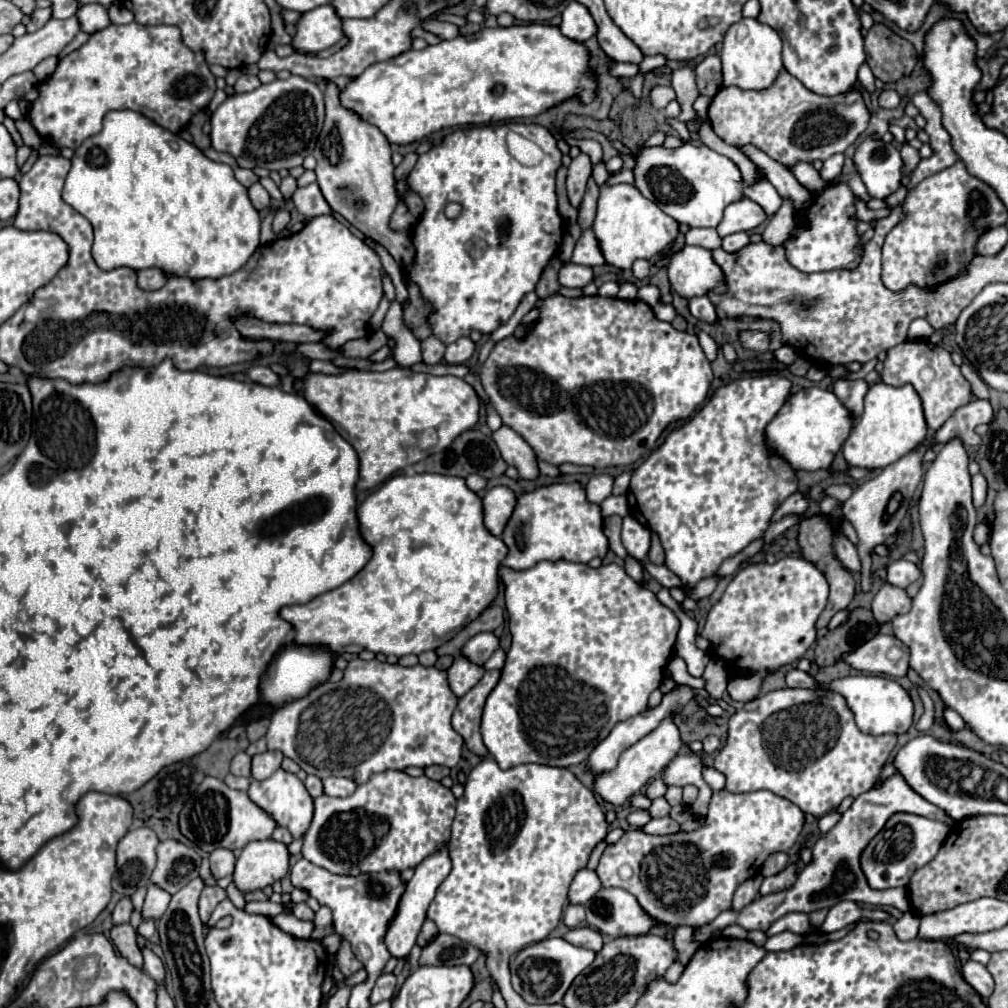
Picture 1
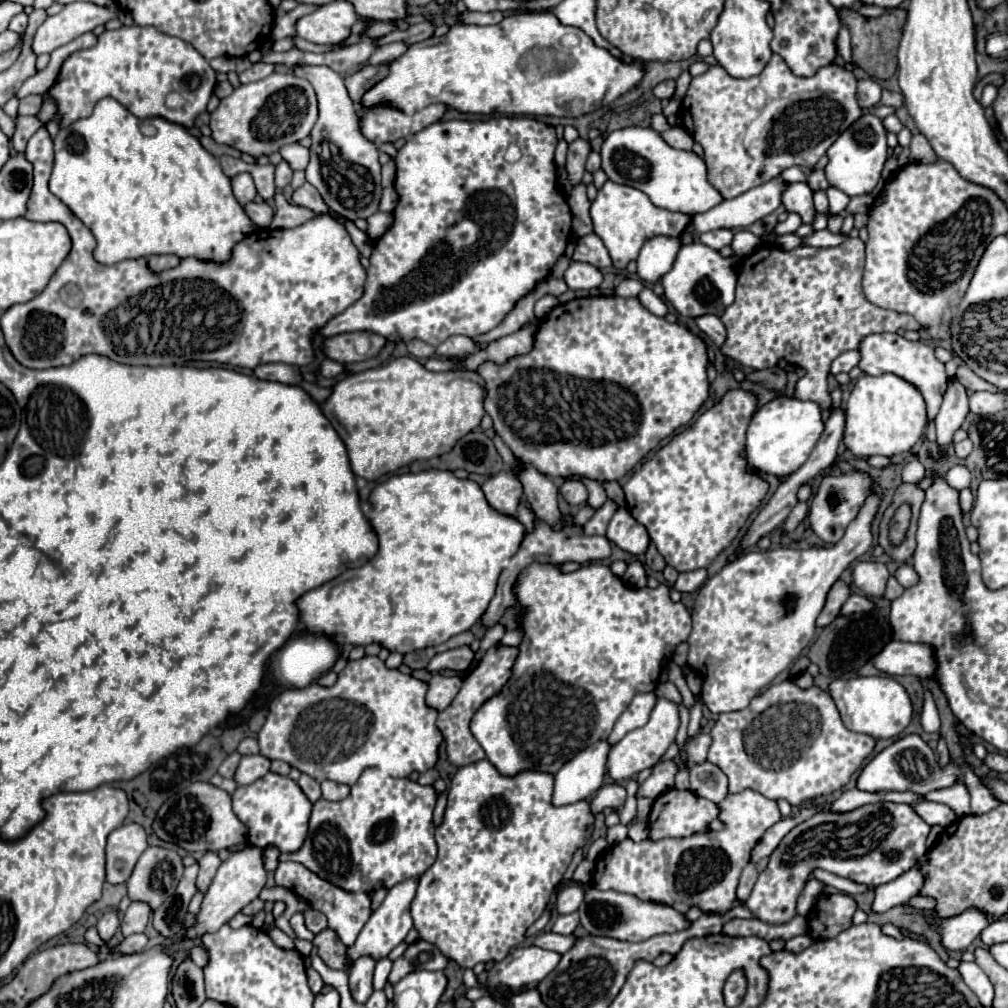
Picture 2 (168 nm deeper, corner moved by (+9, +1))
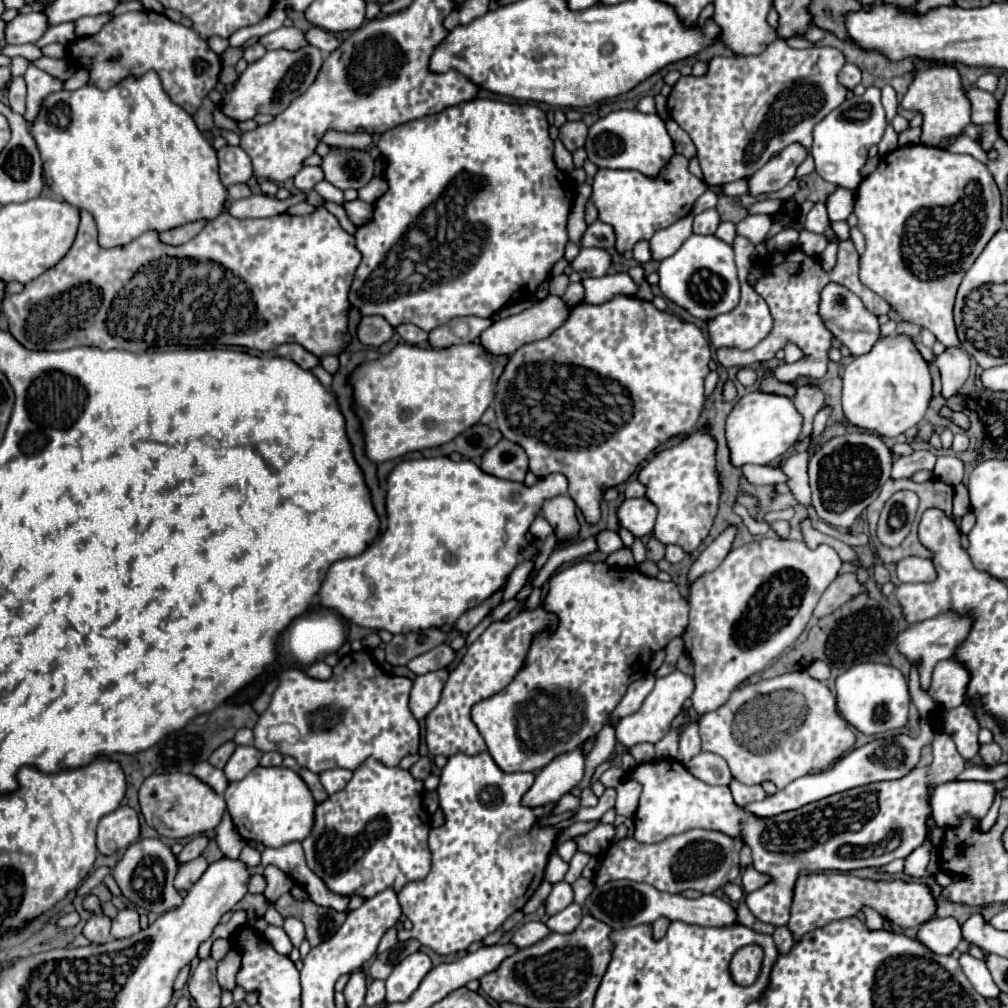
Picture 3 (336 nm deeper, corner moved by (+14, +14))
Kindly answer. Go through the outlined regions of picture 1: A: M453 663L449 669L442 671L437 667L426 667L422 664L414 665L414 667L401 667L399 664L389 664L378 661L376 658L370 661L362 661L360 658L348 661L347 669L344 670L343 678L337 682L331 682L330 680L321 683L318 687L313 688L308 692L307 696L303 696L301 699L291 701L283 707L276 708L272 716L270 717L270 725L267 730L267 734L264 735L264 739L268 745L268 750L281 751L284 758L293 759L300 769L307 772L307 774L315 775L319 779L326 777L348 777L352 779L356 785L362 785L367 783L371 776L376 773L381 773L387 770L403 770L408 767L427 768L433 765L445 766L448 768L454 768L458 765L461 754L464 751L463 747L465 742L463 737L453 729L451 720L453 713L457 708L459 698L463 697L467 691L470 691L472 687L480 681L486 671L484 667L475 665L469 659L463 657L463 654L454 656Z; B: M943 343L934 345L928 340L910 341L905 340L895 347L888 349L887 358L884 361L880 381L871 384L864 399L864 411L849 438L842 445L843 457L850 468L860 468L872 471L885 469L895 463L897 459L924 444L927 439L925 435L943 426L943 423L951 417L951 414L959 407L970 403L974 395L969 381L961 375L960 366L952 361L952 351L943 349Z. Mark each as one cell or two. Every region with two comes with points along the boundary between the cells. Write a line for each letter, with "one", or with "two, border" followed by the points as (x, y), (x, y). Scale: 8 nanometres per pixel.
A: two, border (446, 671), (448, 686), (458, 698)
B: two, border (880, 381), (892, 386), (909, 384), (912, 387), (920, 399), (923, 416), (929, 431)

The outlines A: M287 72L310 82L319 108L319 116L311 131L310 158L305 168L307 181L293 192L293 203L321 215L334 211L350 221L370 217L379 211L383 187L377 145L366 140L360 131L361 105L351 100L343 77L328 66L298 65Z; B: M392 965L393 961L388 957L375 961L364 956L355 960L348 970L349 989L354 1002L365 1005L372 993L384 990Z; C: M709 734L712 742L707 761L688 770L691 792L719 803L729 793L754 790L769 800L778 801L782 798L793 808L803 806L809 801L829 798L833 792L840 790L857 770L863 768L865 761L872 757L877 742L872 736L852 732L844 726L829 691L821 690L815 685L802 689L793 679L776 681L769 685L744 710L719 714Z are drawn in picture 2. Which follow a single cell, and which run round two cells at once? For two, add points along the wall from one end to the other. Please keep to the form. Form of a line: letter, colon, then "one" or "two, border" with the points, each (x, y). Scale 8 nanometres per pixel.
A: two, border (307, 180), (315, 188), (330, 211)
B: two, border (375, 961), (372, 973), (372, 987), (374, 991)
C: two, border (707, 761), (713, 763), (725, 775), (728, 781), (729, 792)

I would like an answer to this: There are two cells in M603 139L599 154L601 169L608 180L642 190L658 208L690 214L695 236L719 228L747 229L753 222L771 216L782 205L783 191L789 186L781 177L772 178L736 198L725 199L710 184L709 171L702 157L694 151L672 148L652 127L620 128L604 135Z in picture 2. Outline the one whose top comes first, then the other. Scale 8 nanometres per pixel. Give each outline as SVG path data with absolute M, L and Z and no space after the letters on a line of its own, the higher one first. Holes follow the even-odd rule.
M630 126L604 135L600 148L601 169L608 180L642 190L654 206L683 214L701 214L725 198L709 182L709 171L694 151L677 150L664 141L652 127Z
M781 177L772 178L760 186L755 186L754 188L747 190L744 194L736 196L732 199L724 199L722 203L717 204L706 210L706 212L701 212L701 214L695 214L692 218L692 226L694 226L694 235L697 236L704 232L710 232L711 230L718 230L719 228L727 228L733 230L747 229L751 226L753 222L759 221L765 216L771 216L772 212L782 205L782 195L783 191L787 189L789 182L783 180Z

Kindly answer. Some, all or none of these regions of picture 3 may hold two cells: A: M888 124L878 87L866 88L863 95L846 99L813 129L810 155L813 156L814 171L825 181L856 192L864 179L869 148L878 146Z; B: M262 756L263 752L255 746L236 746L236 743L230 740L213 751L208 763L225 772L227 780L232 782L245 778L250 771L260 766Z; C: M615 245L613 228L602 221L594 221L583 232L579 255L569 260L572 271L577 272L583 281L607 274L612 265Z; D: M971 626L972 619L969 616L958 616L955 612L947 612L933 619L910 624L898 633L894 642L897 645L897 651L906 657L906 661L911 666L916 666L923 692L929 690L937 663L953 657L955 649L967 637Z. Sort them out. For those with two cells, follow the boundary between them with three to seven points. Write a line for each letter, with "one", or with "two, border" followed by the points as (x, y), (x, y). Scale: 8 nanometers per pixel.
A: one
B: two, border (236, 746), (229, 758), (221, 769)
C: two, border (581, 248), (604, 248), (612, 253)
D: one

